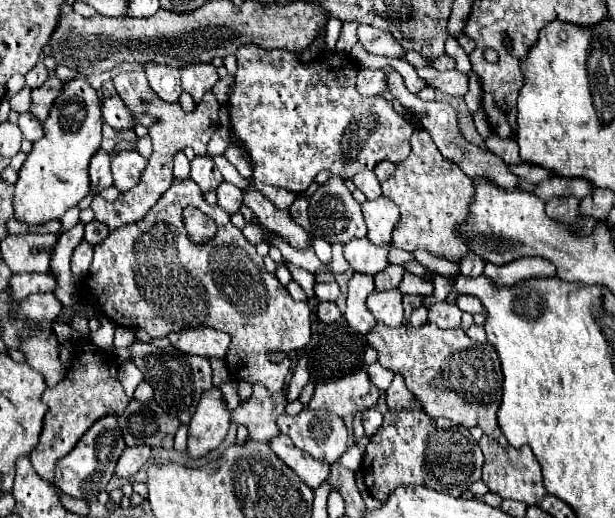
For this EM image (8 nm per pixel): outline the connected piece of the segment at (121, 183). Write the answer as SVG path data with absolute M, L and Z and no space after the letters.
M121 150L111 160L113 186L119 192L127 192L137 186L143 170L147 166L147 158L143 158L137 150Z

